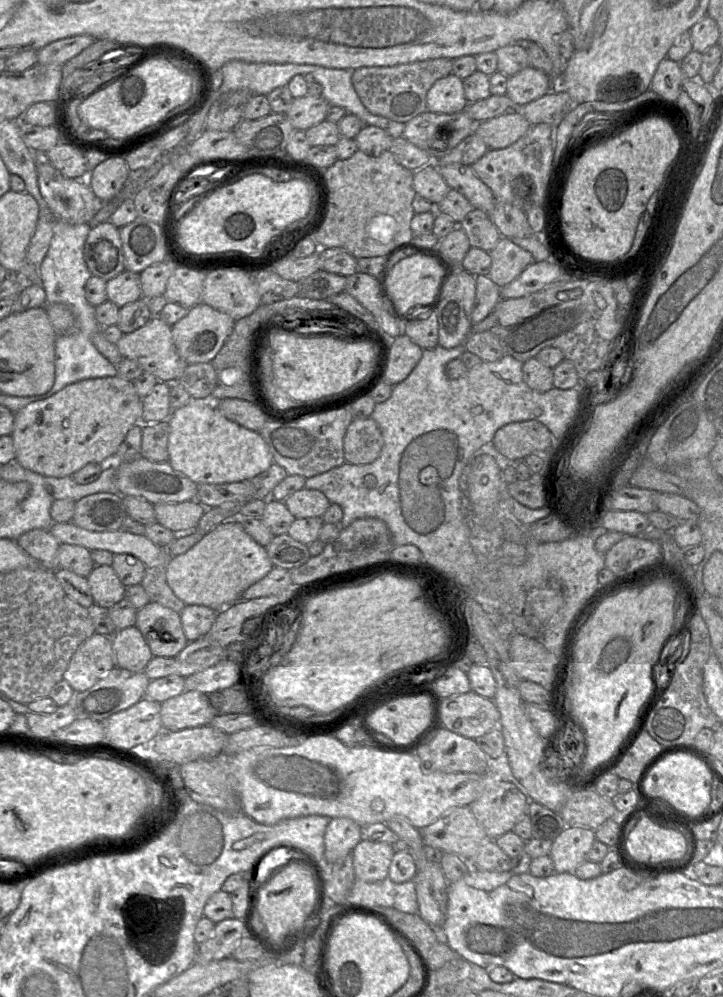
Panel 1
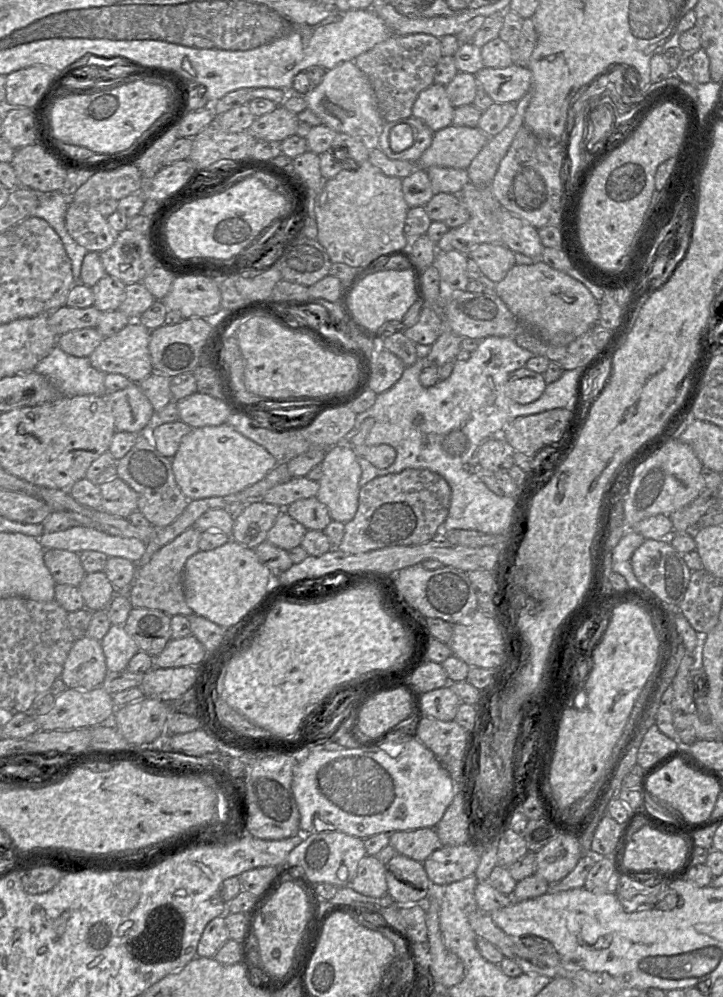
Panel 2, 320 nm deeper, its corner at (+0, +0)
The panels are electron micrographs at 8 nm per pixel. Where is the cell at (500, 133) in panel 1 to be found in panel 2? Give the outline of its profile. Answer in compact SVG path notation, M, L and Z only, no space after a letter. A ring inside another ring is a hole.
M451 124L434 132L432 143L420 157L417 167L467 169L489 138L478 127Z

